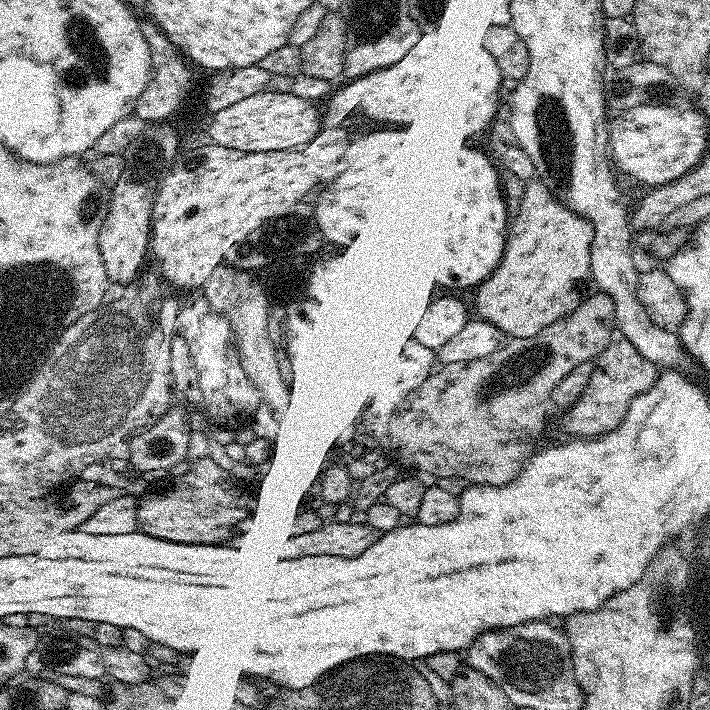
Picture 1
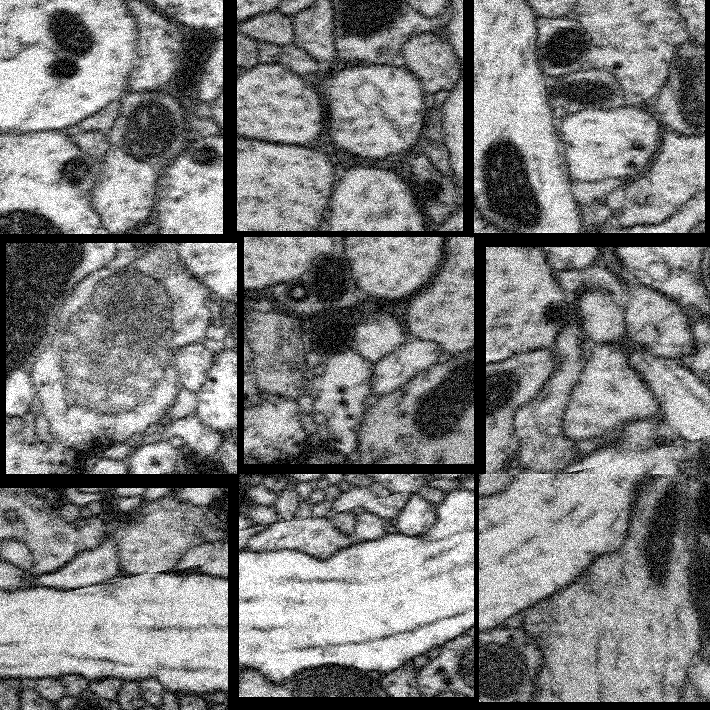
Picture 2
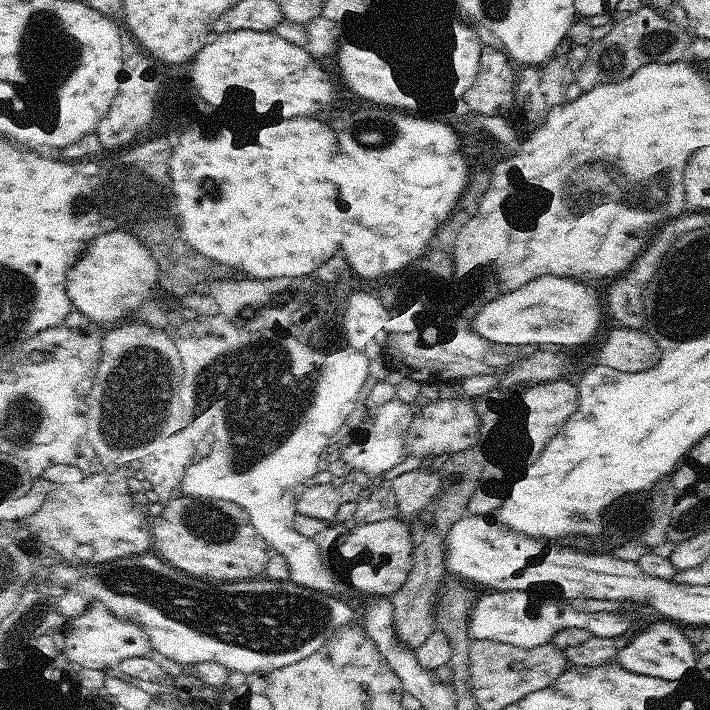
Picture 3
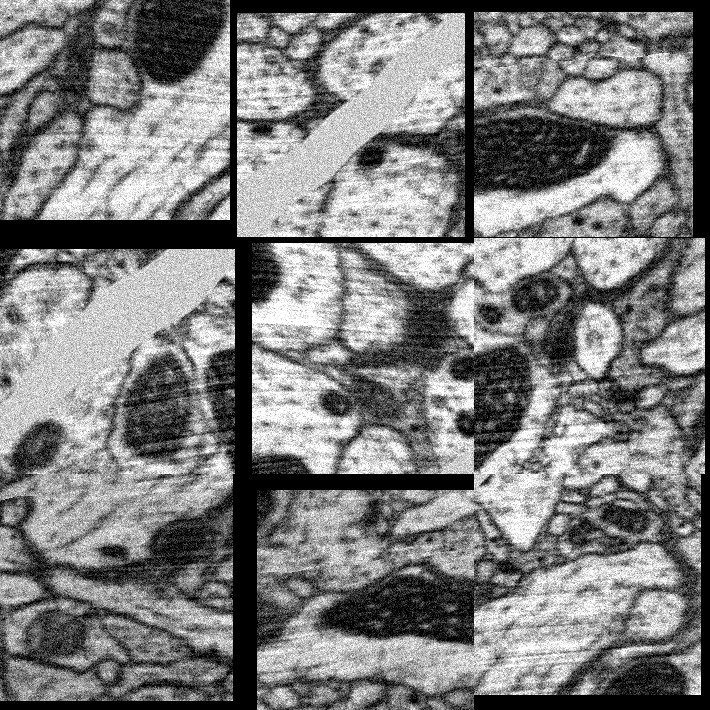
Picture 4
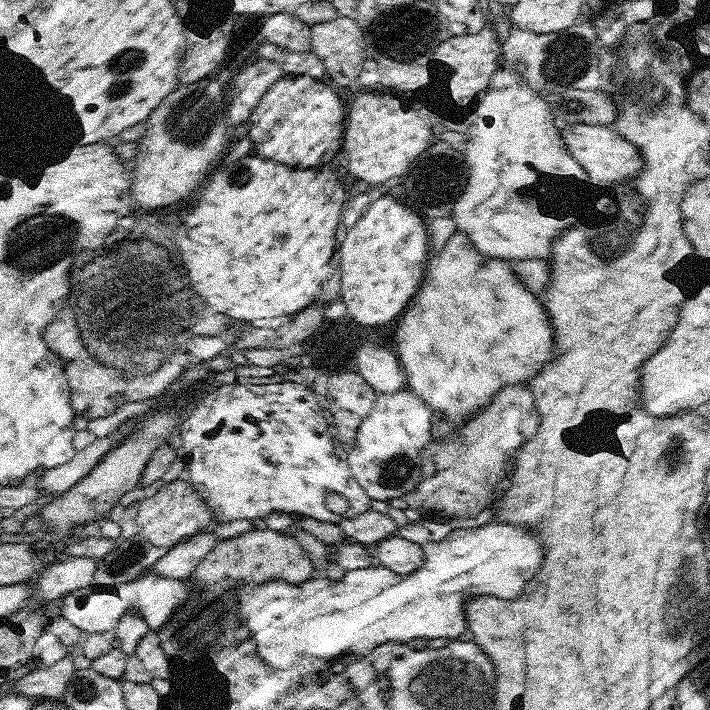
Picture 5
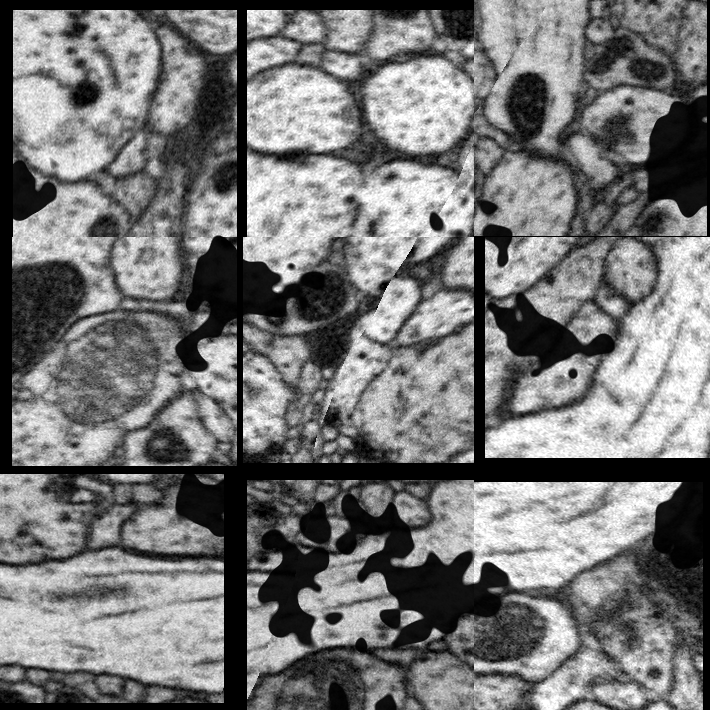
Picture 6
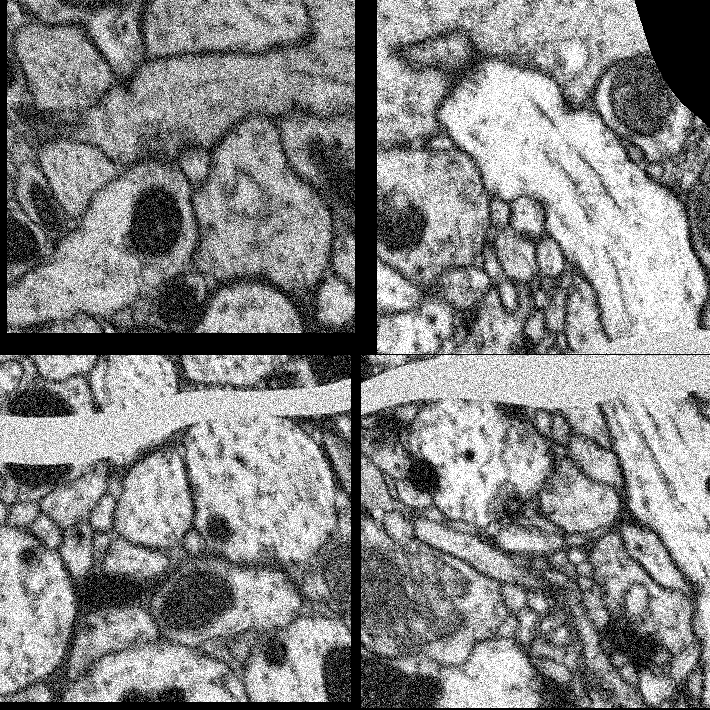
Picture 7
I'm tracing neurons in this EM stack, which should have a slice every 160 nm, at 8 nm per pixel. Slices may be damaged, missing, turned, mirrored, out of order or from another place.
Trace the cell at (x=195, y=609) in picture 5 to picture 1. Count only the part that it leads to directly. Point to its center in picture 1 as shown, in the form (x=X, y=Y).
(x=337, y=539)

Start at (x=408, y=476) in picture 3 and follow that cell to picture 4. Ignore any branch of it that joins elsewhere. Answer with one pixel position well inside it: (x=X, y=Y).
(x=681, y=128)

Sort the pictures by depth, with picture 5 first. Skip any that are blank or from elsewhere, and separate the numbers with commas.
5, 7, 2, 1, 6, 4, 3

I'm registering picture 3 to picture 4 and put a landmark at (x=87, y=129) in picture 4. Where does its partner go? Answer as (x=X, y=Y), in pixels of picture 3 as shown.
(x=601, y=386)

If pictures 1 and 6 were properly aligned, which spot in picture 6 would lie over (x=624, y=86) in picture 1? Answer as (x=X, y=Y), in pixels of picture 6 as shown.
(x=601, y=68)

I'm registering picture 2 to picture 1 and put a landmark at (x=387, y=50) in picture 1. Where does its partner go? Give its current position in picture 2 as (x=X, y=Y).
(x=377, y=33)

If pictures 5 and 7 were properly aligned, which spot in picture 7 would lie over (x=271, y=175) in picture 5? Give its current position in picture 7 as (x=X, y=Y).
(x=211, y=497)

